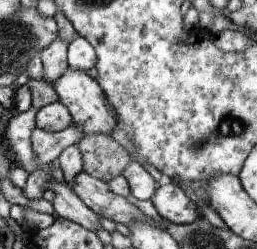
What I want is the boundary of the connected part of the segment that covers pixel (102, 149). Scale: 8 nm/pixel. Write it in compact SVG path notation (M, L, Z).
M86 134L77 143L84 162L83 171L111 182L131 164L127 150L108 134Z

